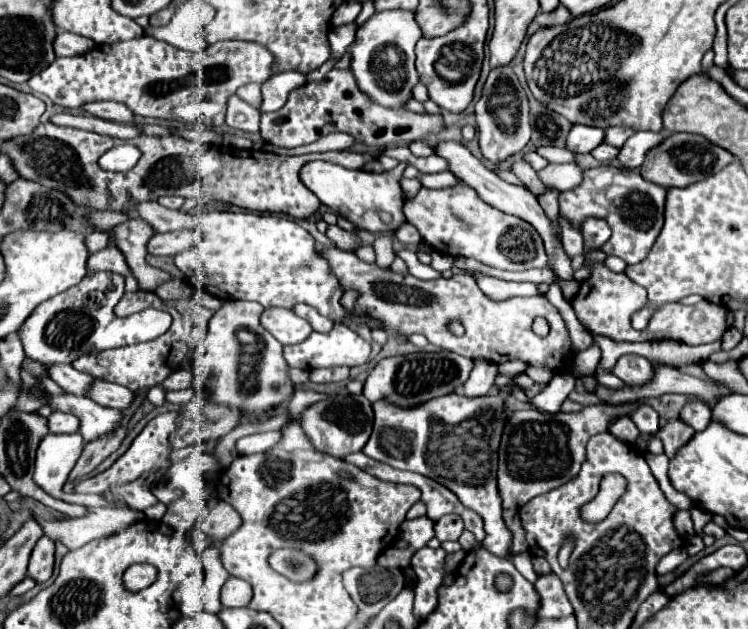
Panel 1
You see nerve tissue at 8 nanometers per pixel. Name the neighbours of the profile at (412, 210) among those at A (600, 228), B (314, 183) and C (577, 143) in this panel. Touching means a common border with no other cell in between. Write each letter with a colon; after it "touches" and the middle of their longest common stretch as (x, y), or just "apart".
A: apart
B: touches (402, 211)
C: apart

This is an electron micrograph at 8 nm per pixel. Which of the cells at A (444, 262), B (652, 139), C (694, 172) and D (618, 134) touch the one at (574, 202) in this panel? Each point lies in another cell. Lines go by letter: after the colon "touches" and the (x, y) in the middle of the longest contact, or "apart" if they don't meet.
A: apart
B: touches (627, 168)
C: touches (650, 180)
D: apart

